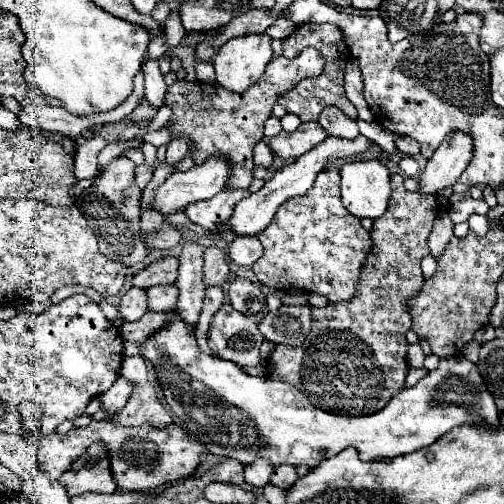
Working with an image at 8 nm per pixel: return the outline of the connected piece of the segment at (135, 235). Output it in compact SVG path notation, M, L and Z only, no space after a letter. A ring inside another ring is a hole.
M114 159L94 181L92 187L84 189L76 199L76 207L86 215L92 231L98 237L98 247L102 255L116 259L124 265L140 263L148 249L140 241L140 187L134 179L134 163L128 159Z

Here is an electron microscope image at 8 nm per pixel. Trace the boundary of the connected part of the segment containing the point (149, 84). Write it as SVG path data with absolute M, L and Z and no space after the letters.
M144 61L142 63L142 71L144 71L144 99L154 107L160 109L164 105L164 97L166 97L166 83L164 83L164 75L158 69L158 61Z

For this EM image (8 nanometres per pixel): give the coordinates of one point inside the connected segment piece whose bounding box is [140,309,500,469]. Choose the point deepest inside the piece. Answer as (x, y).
(277, 422)

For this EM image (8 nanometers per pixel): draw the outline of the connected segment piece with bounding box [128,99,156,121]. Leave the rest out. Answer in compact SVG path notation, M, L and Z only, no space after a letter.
M142 99L142 103L134 109L134 113L128 117L130 121L152 121L156 115L156 111Z

